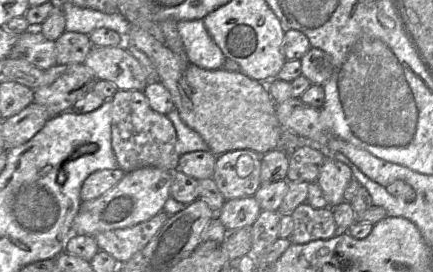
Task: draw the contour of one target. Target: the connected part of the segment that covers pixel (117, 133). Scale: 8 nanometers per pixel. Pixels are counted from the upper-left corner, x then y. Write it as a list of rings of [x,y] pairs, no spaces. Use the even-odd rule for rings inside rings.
[[[117,90],[110,98],[111,144],[119,168],[125,173],[145,167],[167,171],[178,169],[180,155],[176,150],[176,130],[167,114],[154,111],[139,90]]]

